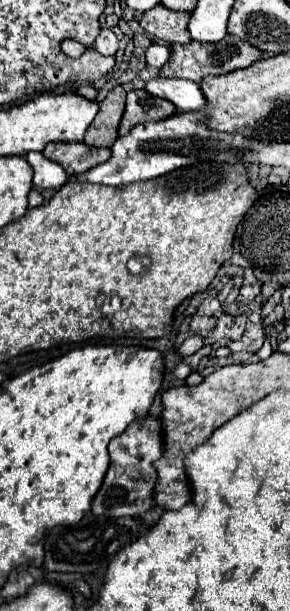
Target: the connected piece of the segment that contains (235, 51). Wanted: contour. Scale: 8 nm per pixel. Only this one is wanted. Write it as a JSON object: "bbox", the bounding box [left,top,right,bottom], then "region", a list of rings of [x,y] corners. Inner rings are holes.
{"bbox":[160,35,262,83],"region":[[[226,35],[218,43],[206,43],[206,45],[202,45],[198,41],[190,41],[188,45],[170,45],[170,59],[160,69],[160,77],[184,77],[184,79],[200,83],[202,77],[206,77],[206,75],[224,75],[234,69],[250,67],[258,59],[262,59],[262,51],[254,49],[254,45],[242,41],[240,37]]]}

